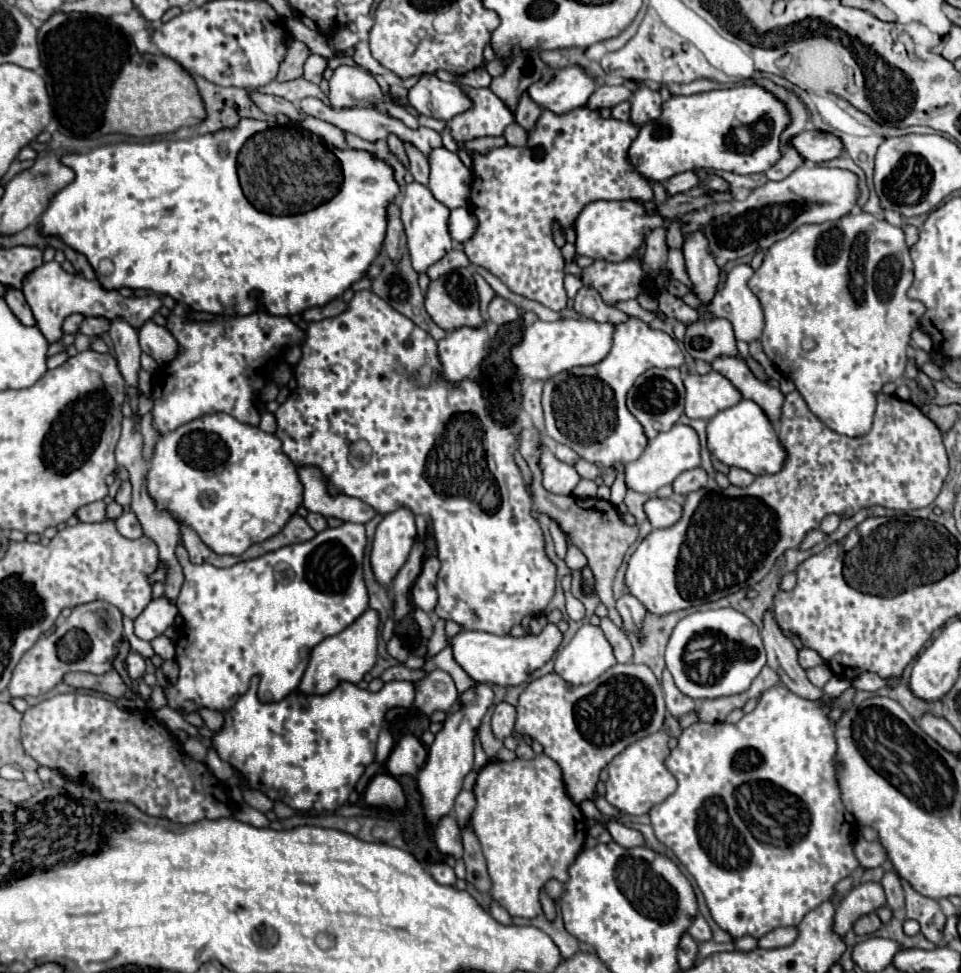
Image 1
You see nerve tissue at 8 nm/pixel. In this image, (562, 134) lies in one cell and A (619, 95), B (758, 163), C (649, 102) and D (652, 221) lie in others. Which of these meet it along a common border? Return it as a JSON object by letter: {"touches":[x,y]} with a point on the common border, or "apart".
{"A":{"touches":[592,108]},"B":{"touches":[631,162]},"C":{"touches":[634,122]},"D":{"touches":[599,200]}}

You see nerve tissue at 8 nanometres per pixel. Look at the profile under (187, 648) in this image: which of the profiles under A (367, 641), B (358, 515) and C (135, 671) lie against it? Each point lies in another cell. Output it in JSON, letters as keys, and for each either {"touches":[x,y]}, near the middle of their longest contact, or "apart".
{"A":{"touches":[322,640]},"B":{"touches":[353,522]},"C":"apart"}

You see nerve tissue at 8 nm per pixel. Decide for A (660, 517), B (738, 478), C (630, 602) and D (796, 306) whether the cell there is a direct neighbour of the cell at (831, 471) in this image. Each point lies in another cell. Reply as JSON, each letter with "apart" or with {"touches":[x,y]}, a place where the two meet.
{"A":{"touches":[675,522]},"B":{"touches":[744,485]},"C":{"touches":[638,600]},"D":{"touches":[828,425]}}

